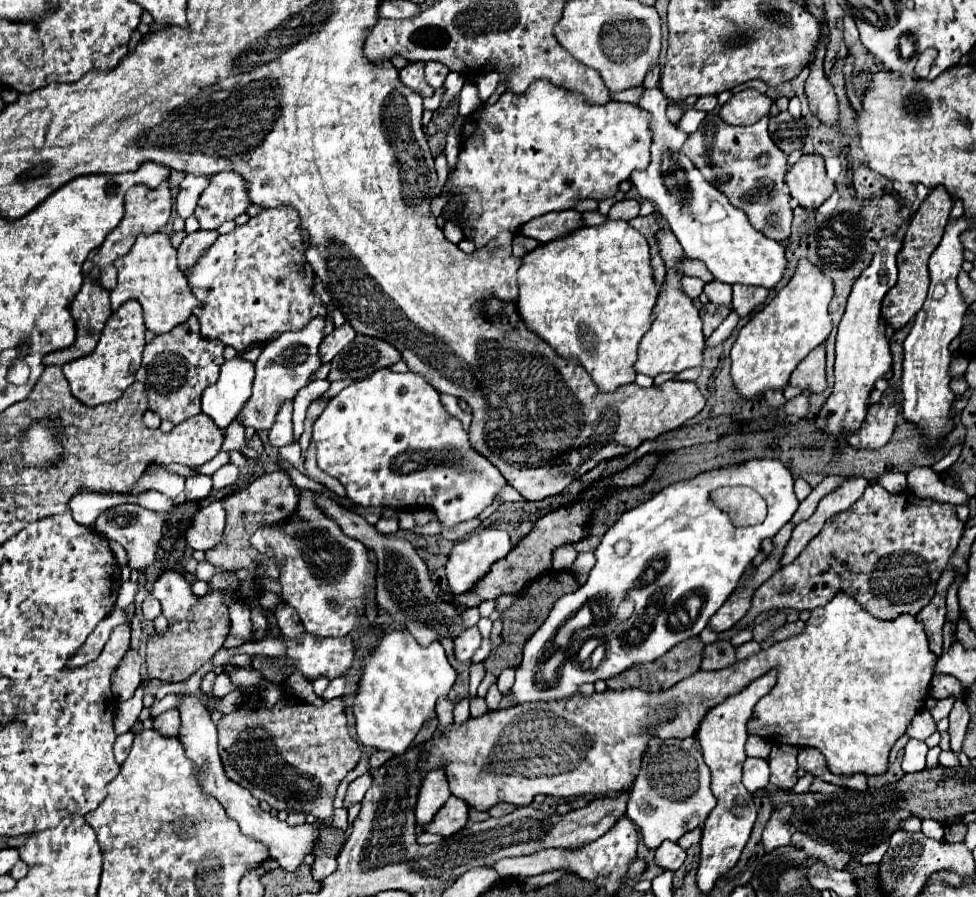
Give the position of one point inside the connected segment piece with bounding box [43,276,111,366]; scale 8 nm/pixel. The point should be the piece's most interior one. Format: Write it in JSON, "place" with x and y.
{"place":[91,308]}

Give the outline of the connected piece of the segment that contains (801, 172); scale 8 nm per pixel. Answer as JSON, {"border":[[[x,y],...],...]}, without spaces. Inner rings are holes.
{"border":[[[819,154],[801,156],[787,172],[791,196],[803,208],[819,208],[833,192],[835,184],[825,174],[825,164]]]}

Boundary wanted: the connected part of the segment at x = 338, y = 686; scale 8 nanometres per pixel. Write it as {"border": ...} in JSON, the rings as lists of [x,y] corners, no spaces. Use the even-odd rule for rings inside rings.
{"border":[[[339,676],[335,680],[331,680],[327,686],[327,690],[321,694],[323,700],[331,700],[333,698],[341,698],[343,696],[343,688],[345,688],[345,678]]]}

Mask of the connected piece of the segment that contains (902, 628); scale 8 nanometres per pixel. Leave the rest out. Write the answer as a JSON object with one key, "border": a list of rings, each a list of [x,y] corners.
{"border":[[[839,594],[829,604],[811,610],[811,618],[805,622],[805,630],[801,634],[777,642],[729,668],[715,672],[699,670],[663,692],[649,694],[637,688],[607,688],[605,692],[593,692],[591,696],[575,692],[573,696],[561,700],[523,702],[505,710],[485,712],[479,718],[469,718],[465,724],[451,724],[439,736],[427,740],[417,766],[421,778],[435,768],[443,768],[451,794],[481,812],[497,806],[499,802],[529,806],[537,794],[555,798],[585,794],[615,796],[633,784],[639,774],[643,754],[649,748],[649,740],[659,736],[661,728],[675,722],[675,738],[685,740],[695,736],[701,720],[711,708],[727,700],[727,696],[739,694],[765,672],[777,670],[777,684],[756,704],[754,716],[747,722],[747,732],[761,738],[773,738],[769,742],[775,744],[817,748],[827,758],[833,774],[881,776],[889,770],[889,752],[893,744],[905,734],[907,724],[917,712],[921,712],[925,700],[929,698],[929,682],[933,678],[935,660],[937,656],[927,646],[923,624],[915,616],[903,614],[895,620],[883,622],[873,618],[851,596]]]}

